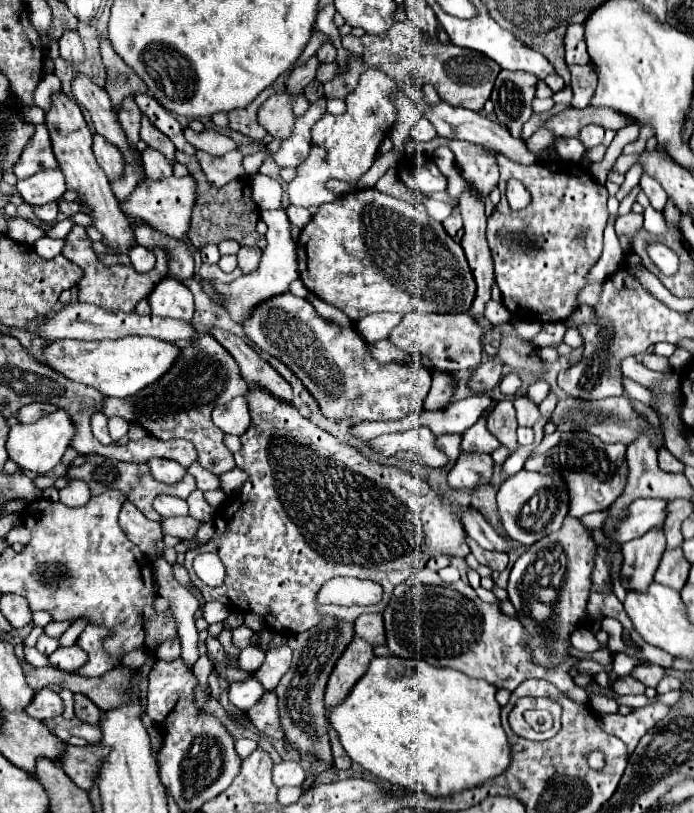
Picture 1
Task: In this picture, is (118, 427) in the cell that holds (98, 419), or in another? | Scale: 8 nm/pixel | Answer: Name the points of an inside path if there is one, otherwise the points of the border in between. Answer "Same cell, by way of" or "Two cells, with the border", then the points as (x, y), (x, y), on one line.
Two cells, with the border (109, 418), (108, 429), (110, 437), (113, 439), (114, 443)

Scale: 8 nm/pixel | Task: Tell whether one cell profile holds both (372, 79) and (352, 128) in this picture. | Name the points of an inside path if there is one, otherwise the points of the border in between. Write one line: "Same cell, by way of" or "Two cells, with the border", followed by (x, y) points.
Same cell, by way of (356, 127)

